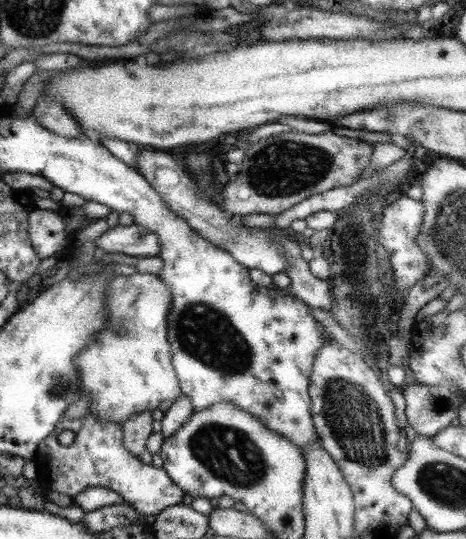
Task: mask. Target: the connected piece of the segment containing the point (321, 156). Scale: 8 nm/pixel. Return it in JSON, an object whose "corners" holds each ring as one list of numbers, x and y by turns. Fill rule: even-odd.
{"corners":[[333,130,319,134,307,134,302,131,281,132,275,136,251,143,246,148,246,156,239,163,239,174,223,188,222,207,225,212,242,217,245,214,278,215,303,200,321,194,325,190,336,189,355,183,359,173,371,164,373,148,364,141,333,133]]}

